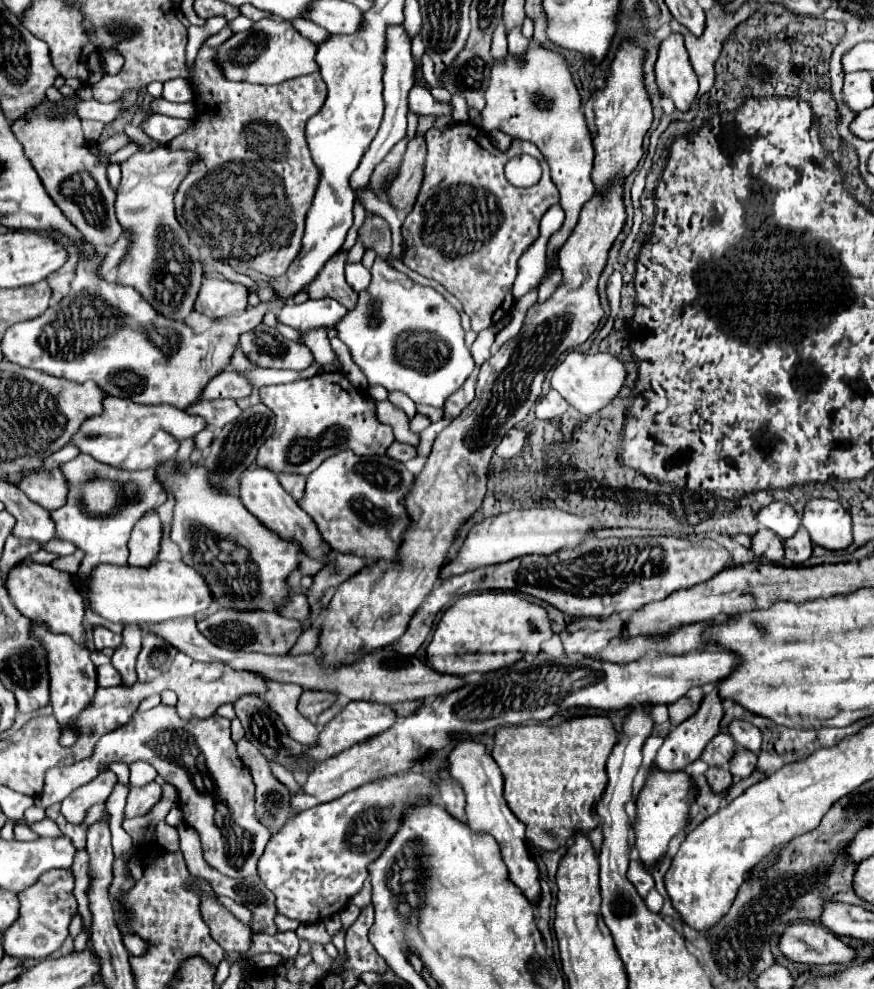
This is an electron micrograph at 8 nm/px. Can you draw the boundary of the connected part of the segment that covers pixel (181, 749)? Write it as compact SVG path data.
M165 704L147 712L137 710L129 724L105 734L95 744L91 758L65 768L51 768L45 776L45 788L37 798L37 806L47 808L63 802L73 790L93 780L103 764L133 764L137 760L149 762L165 782L177 788L183 820L199 834L203 856L211 868L229 878L257 874L257 862L271 832L255 818L255 784L247 766L239 760L237 746L229 732L229 720L219 714L203 720L183 720L173 706Z

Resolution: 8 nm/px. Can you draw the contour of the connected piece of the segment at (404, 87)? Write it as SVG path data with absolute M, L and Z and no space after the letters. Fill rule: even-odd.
M399 24L399 26L391 26L387 28L387 48L385 48L385 60L383 60L385 72L383 72L383 100L385 100L385 116L381 122L381 128L375 136L375 140L371 142L369 150L365 152L363 160L359 162L357 170L351 174L351 188L363 188L369 184L369 178L375 170L375 166L387 156L387 152L405 136L407 132L407 100L409 100L409 90L415 86L415 78L413 78L413 58L411 58L411 38L407 34L407 30Z

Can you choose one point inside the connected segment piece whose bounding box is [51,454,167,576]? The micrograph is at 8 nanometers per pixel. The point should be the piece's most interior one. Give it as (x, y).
(104, 503)

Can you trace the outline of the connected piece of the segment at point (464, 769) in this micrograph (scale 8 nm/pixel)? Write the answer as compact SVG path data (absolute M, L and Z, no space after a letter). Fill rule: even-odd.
M475 740L459 742L453 752L449 754L449 772L455 780L461 782L465 798L467 798L467 824L477 834L489 834L497 840L501 858L509 870L511 880L515 886L521 888L529 902L537 902L541 888L539 888L539 870L533 856L527 850L525 842L525 826L517 820L517 816L509 810L507 802L503 800L503 776L497 768L495 760L487 754L487 748Z

